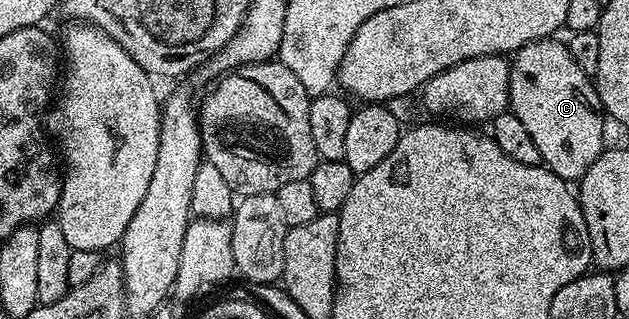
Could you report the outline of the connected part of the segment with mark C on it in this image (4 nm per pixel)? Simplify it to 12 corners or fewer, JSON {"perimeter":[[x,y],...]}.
{"perimeter":[[563,41],[511,55],[510,113],[575,183],[606,148],[593,79]]}

